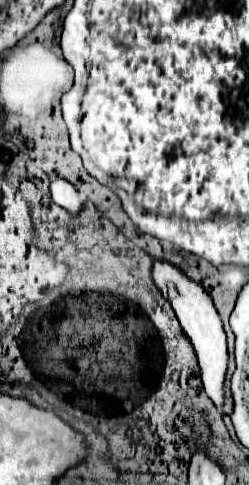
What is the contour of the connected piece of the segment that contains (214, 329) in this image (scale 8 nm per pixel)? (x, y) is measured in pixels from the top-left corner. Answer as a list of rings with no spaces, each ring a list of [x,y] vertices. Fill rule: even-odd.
[[[153,261],[153,281],[161,289],[163,297],[171,303],[171,307],[183,327],[183,333],[189,337],[189,341],[195,349],[199,369],[201,369],[201,381],[203,381],[203,389],[205,389],[207,397],[213,401],[213,405],[219,411],[223,411],[223,403],[225,403],[223,385],[225,385],[225,375],[227,375],[229,353],[227,353],[227,335],[223,331],[221,317],[211,301],[211,297],[205,293],[205,289],[199,283],[191,281],[177,267],[173,267],[169,263]]]

